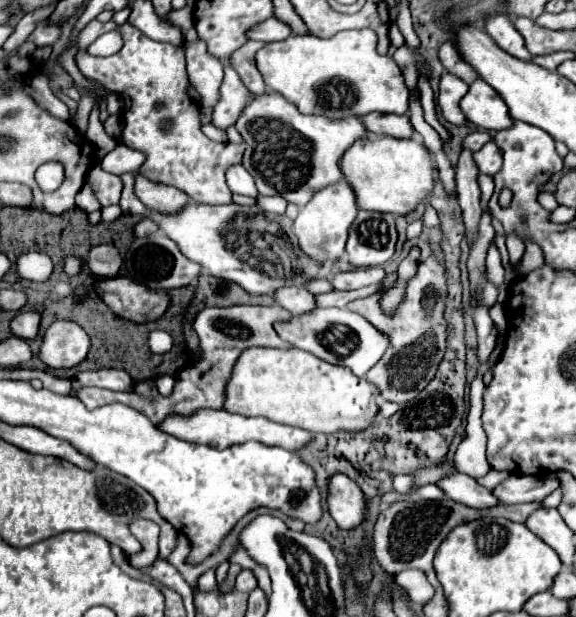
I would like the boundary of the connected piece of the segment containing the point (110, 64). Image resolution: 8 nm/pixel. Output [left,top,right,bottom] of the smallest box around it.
[77,23,241,203]

